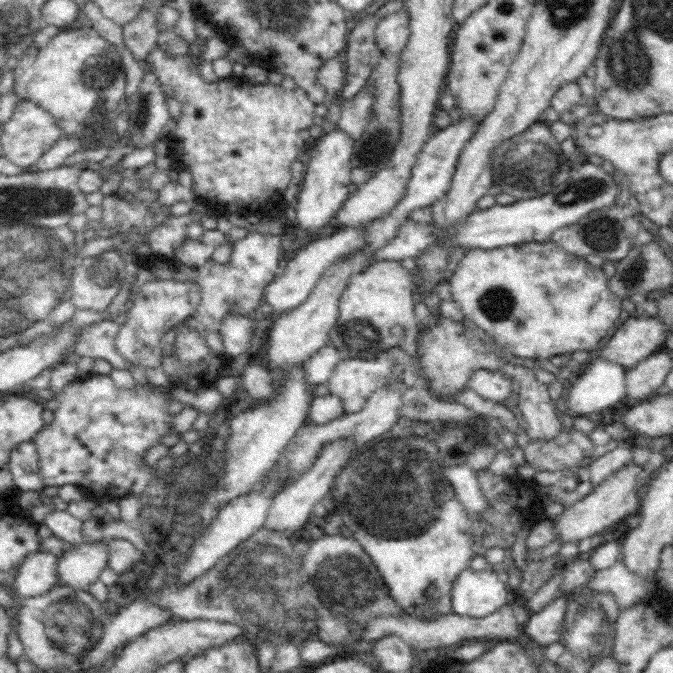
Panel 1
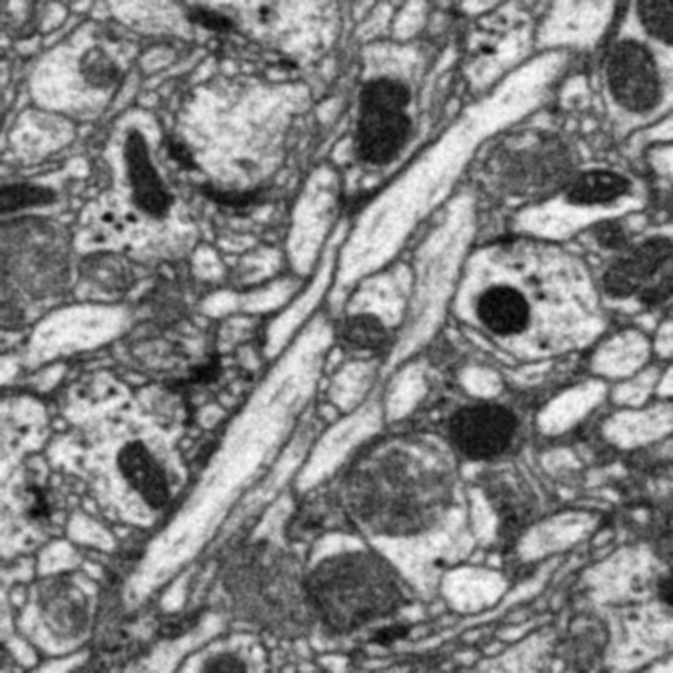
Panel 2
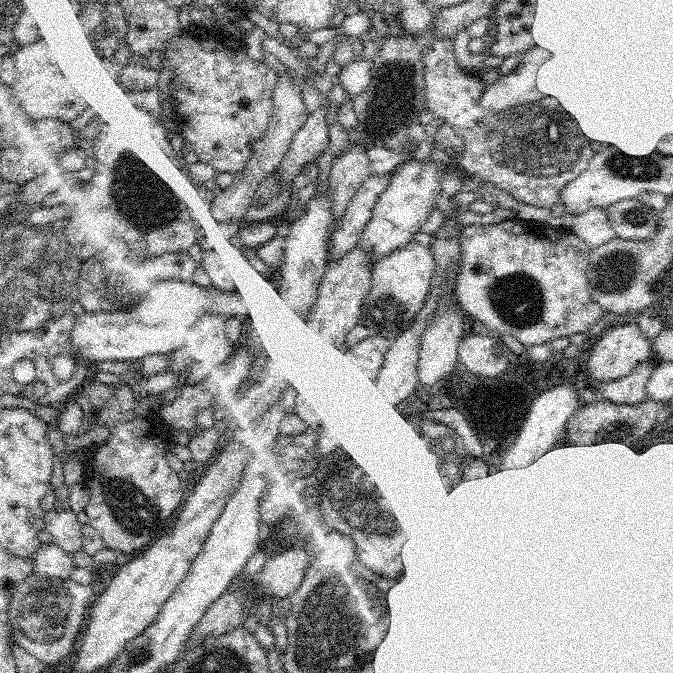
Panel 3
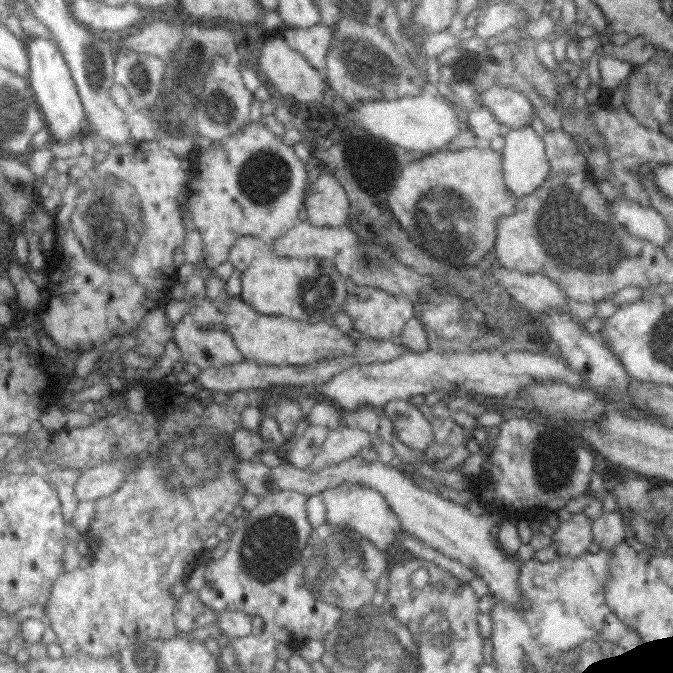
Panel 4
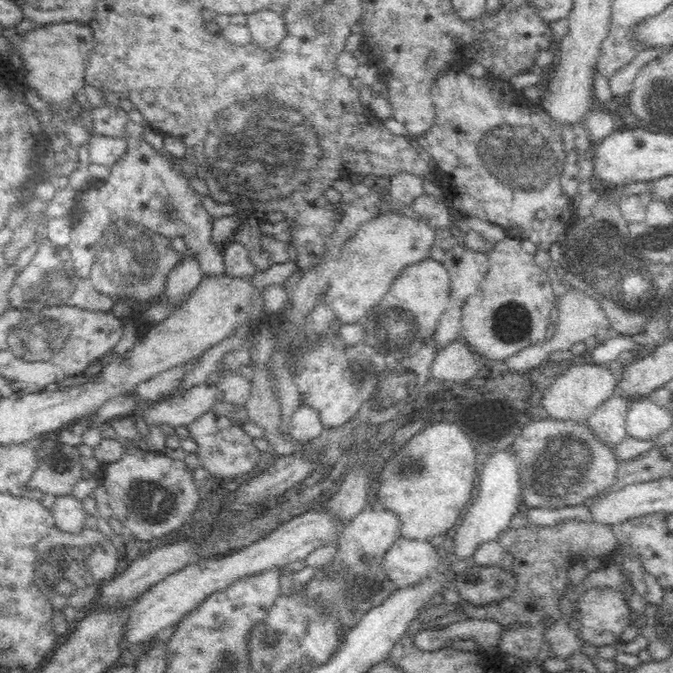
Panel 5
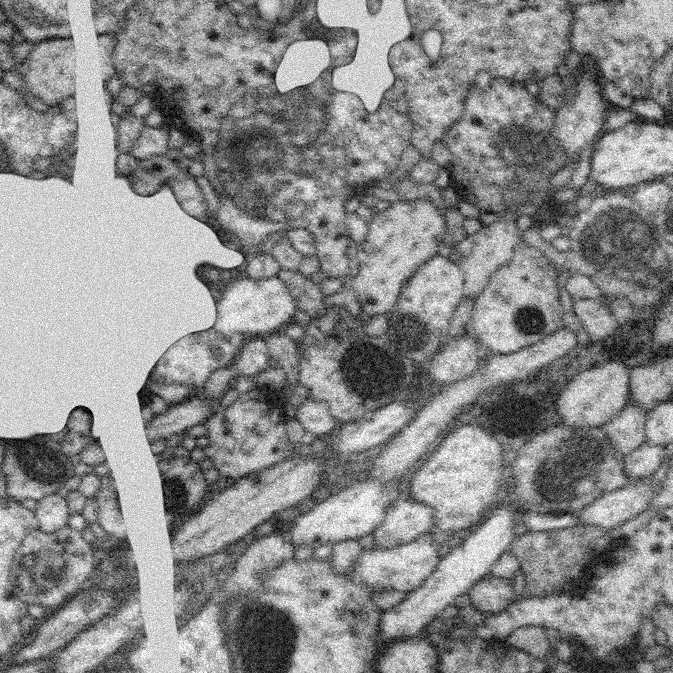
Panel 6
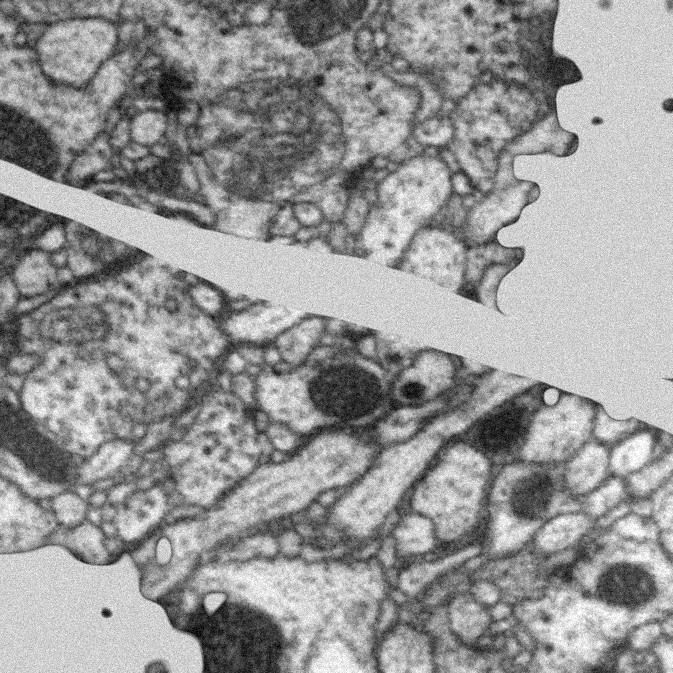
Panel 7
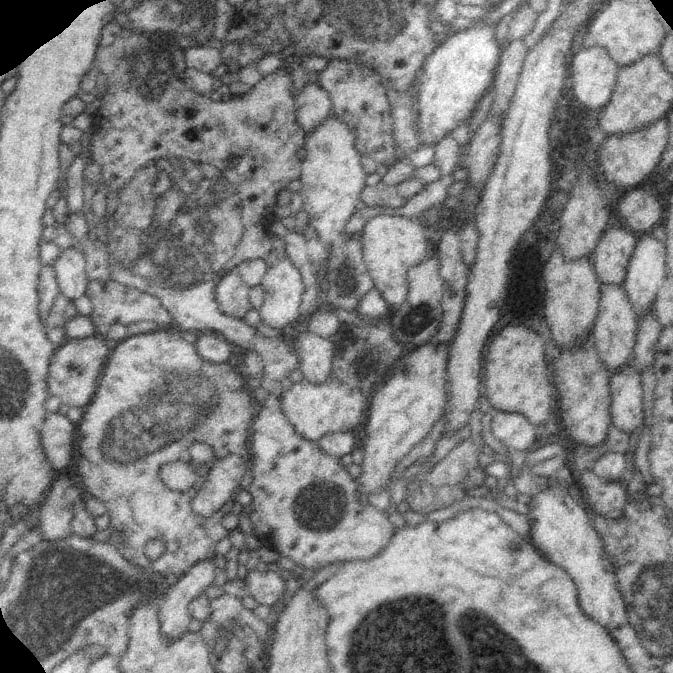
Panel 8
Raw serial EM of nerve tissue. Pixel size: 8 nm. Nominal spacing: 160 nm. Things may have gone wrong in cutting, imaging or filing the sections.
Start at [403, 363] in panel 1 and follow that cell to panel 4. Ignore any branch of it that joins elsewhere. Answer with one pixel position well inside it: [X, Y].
[379, 313]

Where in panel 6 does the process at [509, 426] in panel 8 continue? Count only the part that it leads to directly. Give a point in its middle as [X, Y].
[405, 520]

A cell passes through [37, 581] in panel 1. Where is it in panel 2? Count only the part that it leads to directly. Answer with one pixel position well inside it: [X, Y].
[59, 556]

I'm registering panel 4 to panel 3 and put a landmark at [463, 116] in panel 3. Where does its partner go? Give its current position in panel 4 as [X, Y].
[106, 291]

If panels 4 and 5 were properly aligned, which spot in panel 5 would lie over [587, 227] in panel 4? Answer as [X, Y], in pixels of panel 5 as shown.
[354, 609]

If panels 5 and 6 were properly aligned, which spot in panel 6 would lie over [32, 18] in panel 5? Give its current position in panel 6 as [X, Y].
[37, 29]

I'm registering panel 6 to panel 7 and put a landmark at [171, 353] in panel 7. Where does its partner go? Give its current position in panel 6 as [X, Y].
[198, 337]

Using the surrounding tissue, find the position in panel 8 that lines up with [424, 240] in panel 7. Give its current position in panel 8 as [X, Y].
[363, 239]

